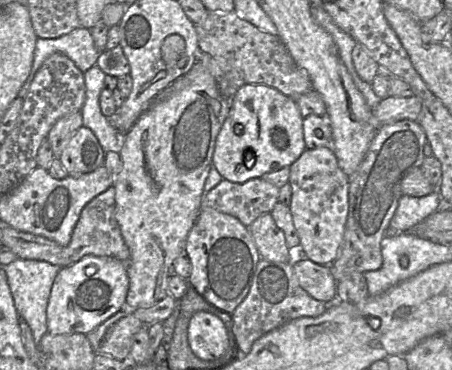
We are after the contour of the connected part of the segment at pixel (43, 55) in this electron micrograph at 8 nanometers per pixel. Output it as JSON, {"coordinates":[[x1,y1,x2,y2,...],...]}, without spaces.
{"coordinates":[[78,27,55,39,38,37,31,70,18,92,18,97,25,98,36,72,53,53,59,52,66,55,84,73,96,65,100,51,93,41,90,30,84,27]]}

